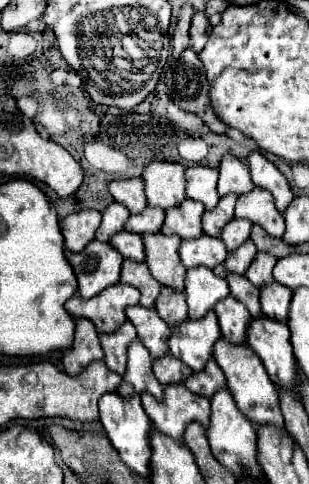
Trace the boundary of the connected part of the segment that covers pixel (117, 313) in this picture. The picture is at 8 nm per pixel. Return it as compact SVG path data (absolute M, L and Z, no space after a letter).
M115 284L105 288L91 300L79 300L75 294L65 308L73 318L87 318L95 324L99 334L111 334L127 322L125 308L139 304L139 290L129 284Z

